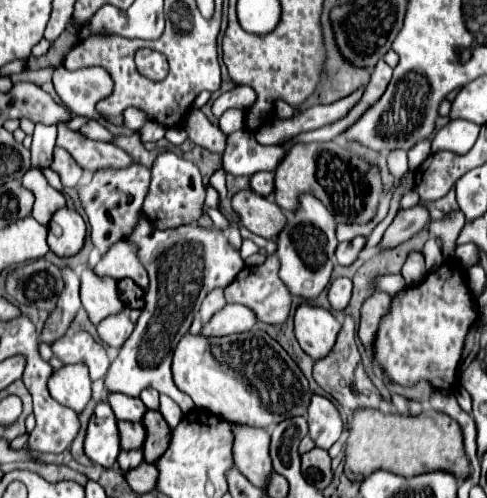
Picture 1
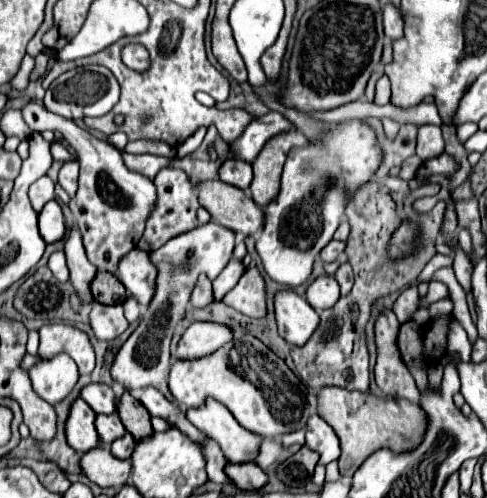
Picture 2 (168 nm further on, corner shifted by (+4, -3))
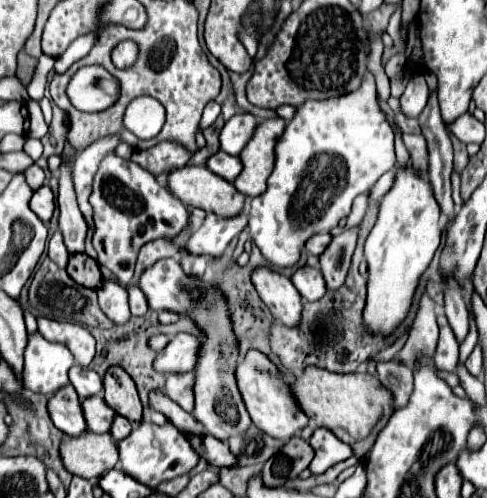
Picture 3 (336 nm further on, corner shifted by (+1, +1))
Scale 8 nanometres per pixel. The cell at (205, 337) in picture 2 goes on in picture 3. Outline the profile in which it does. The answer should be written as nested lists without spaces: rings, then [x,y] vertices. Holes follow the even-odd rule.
[[[181,332],[167,344],[167,350],[159,352],[155,368],[159,372],[187,372],[197,366],[201,350],[201,340],[195,334]]]

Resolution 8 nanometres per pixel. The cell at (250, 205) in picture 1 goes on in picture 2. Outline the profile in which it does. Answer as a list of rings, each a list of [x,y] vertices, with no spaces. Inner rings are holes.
[[[204,180],[196,184],[200,206],[210,212],[222,226],[254,236],[264,224],[264,212],[244,190],[238,190],[220,180]]]

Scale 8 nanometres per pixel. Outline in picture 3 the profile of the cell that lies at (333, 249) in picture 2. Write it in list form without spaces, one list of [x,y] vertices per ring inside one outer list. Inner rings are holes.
[[[317,234],[317,236],[311,236],[309,238],[309,244],[305,244],[305,248],[311,252],[311,254],[315,254],[315,256],[321,256],[323,252],[325,252],[325,248],[331,244],[331,234]]]

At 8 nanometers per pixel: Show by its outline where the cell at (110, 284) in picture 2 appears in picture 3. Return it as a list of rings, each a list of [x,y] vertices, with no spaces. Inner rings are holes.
[[[77,254],[77,256],[69,256],[69,266],[67,266],[69,276],[73,276],[73,280],[85,288],[97,290],[103,286],[103,274],[99,270],[99,264],[87,256],[87,254]]]

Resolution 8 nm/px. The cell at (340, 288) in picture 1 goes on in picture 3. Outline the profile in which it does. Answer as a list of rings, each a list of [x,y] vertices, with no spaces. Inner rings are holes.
[[[311,266],[299,268],[293,274],[291,282],[295,284],[295,288],[301,292],[303,300],[307,300],[307,302],[321,300],[327,294],[327,284],[325,284],[325,278],[319,272],[319,268],[311,268]]]

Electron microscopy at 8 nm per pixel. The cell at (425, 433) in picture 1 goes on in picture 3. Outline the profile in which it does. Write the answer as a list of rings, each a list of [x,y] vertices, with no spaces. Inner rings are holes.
[[[307,368],[307,372],[301,372],[293,382],[293,394],[297,396],[301,410],[315,418],[317,426],[329,428],[339,440],[349,444],[359,460],[371,452],[377,440],[377,430],[383,428],[395,412],[389,388],[385,388],[375,376],[361,372],[335,374],[321,368]]]

